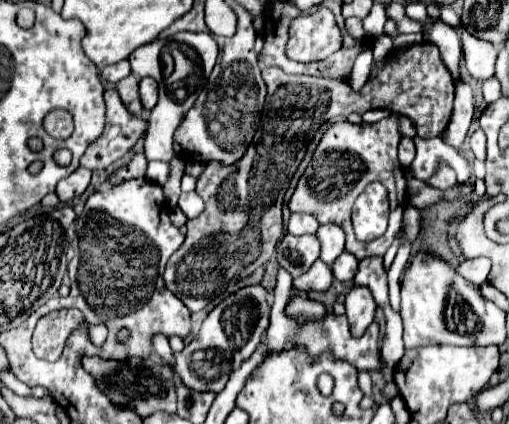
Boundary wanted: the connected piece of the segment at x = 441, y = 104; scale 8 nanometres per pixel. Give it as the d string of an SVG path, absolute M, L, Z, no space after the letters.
M417 43L405 49L395 49L379 67L371 67L371 75L361 91L353 91L349 77L345 79L323 79L309 75L287 75L279 67L265 67L263 81L267 85L267 101L259 121L259 129L247 147L245 155L235 165L223 165L221 161L207 163L205 171L197 179L197 193L205 201L205 209L193 221L187 221L187 237L183 245L171 255L165 269L165 285L173 293L209 293L209 299L223 293L229 283L251 275L257 267L265 265L275 251L275 245L283 233L283 197L291 179L291 167L299 165L311 145L317 129L329 121L347 119L349 113L363 115L367 109L385 107L397 115L413 121L419 137L437 137L449 123L453 111L455 83L443 59L439 47L433 43Z

